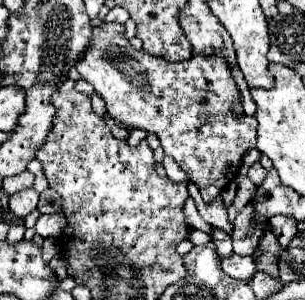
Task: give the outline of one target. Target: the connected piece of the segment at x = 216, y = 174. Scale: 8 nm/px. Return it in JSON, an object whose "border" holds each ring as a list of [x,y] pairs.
{"border":[[[104,22],[102,28],[92,30],[92,42],[82,52],[82,58],[76,62],[76,70],[94,86],[94,90],[106,102],[106,110],[120,126],[154,132],[166,156],[178,162],[178,166],[190,176],[190,180],[200,188],[202,198],[206,198],[208,202],[218,198],[224,186],[228,186],[238,176],[244,152],[256,146],[258,122],[252,116],[244,116],[242,120],[236,120],[232,116],[232,104],[242,102],[242,96],[230,70],[226,68],[226,64],[222,64],[222,60],[218,60],[218,56],[192,56],[192,60],[184,60],[178,64],[156,60],[148,52],[134,50],[128,44],[128,40],[124,38],[124,24]]]}

